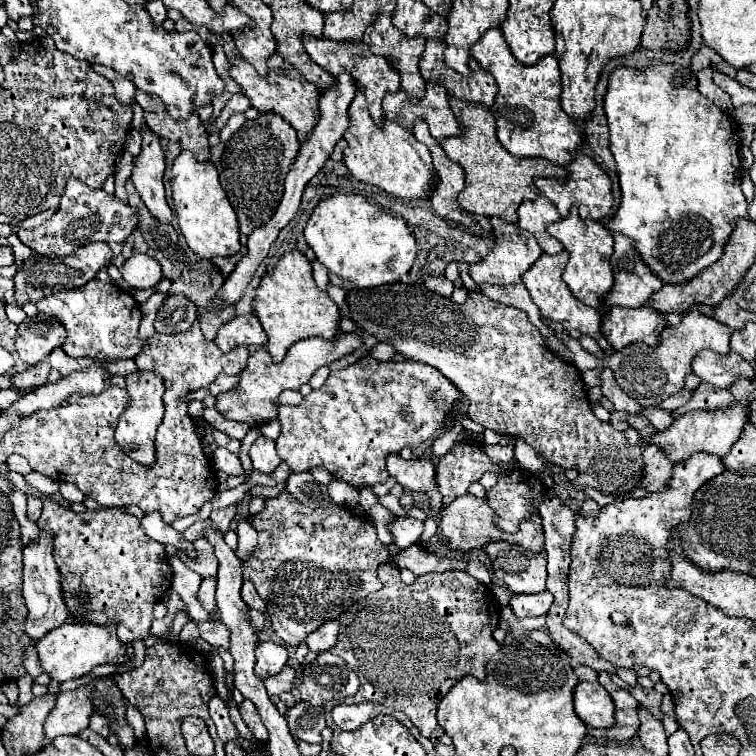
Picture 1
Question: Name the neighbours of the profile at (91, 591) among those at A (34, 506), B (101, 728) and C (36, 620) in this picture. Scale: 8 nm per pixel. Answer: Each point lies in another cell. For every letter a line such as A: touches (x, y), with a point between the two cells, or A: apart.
A: touches (41, 510)
B: apart
C: touches (58, 571)

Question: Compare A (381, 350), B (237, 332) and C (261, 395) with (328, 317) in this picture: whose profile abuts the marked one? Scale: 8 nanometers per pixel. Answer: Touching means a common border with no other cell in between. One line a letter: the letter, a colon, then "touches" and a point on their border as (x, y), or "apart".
A: apart
B: touches (262, 327)
C: touches (294, 343)

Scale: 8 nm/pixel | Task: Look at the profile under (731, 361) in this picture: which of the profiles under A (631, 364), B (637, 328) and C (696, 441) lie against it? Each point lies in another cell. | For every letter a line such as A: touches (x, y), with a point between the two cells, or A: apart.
A: touches (706, 349)
B: apart
C: touches (739, 379)

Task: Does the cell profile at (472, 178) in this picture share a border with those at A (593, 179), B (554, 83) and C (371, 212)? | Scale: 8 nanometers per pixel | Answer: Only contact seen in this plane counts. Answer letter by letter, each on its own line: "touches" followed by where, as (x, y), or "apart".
A: touches (550, 177)
B: touches (517, 155)
C: apart

